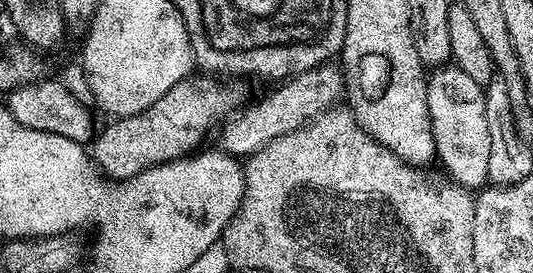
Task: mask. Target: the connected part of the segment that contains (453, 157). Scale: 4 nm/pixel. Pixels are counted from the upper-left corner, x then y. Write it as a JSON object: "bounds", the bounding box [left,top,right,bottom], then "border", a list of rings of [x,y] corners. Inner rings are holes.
{"bounds":[426,65,489,189],"border":[[[444,65],[434,68],[426,76],[427,113],[431,122],[431,133],[435,142],[435,153],[438,162],[443,162],[445,170],[451,174],[450,182],[464,189],[479,189],[488,182],[489,133],[485,125],[485,111],[483,109],[484,88],[458,65]]]}

